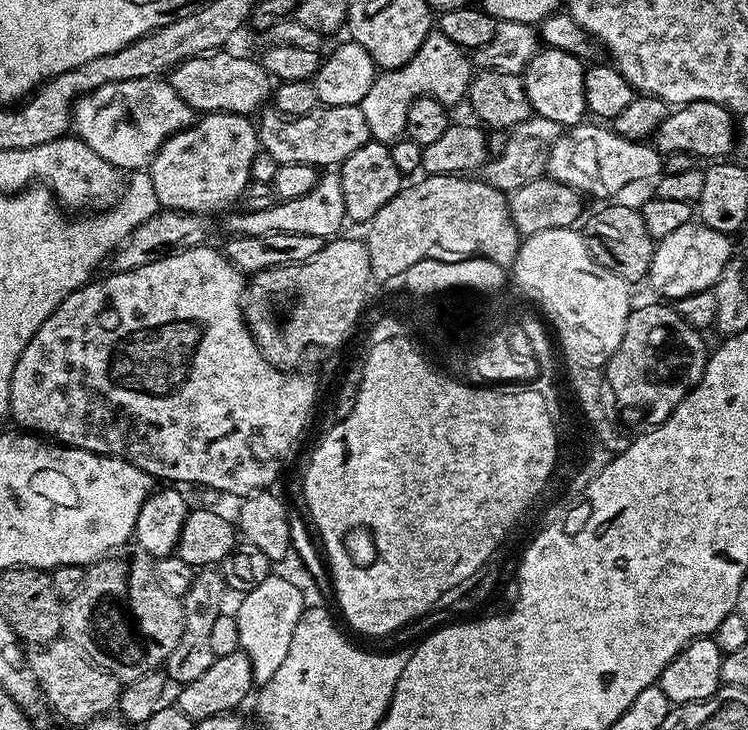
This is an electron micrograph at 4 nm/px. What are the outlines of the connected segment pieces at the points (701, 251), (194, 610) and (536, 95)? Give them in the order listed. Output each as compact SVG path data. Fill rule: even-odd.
M696 222L674 230L674 234L666 234L666 238L655 241L656 249L650 262L647 283L652 284L653 290L660 295L657 297L668 302L715 289L722 278L722 270L732 257L732 240L729 233L710 230Z
M212 568L201 569L192 580L190 590L181 599L183 606L183 632L178 646L164 665L165 675L183 686L200 678L213 665L215 656L211 649L211 631L222 615L222 594L227 590L223 575Z
M541 47L522 74L526 98L530 98L533 113L550 118L550 122L558 122L564 130L580 124L588 112L585 67L585 61L574 54L566 54L566 50Z

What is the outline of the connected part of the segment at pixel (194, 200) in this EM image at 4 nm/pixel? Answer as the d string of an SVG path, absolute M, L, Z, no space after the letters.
M209 112L201 115L189 128L171 136L152 159L150 175L154 182L154 194L158 194L161 209L201 214L226 211L232 203L236 204L241 199L247 189L252 179L250 166L259 151L260 134L257 125L249 117L229 112Z

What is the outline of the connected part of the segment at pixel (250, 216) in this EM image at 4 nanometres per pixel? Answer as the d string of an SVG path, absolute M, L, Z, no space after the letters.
M328 170L317 179L314 190L302 198L277 202L268 210L257 212L238 211L237 216L228 220L229 233L238 236L257 236L258 234L314 234L332 238L343 224L346 224L346 202L342 202L342 182L335 171Z

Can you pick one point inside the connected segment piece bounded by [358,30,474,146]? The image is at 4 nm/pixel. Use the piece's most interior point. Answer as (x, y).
(441, 70)

